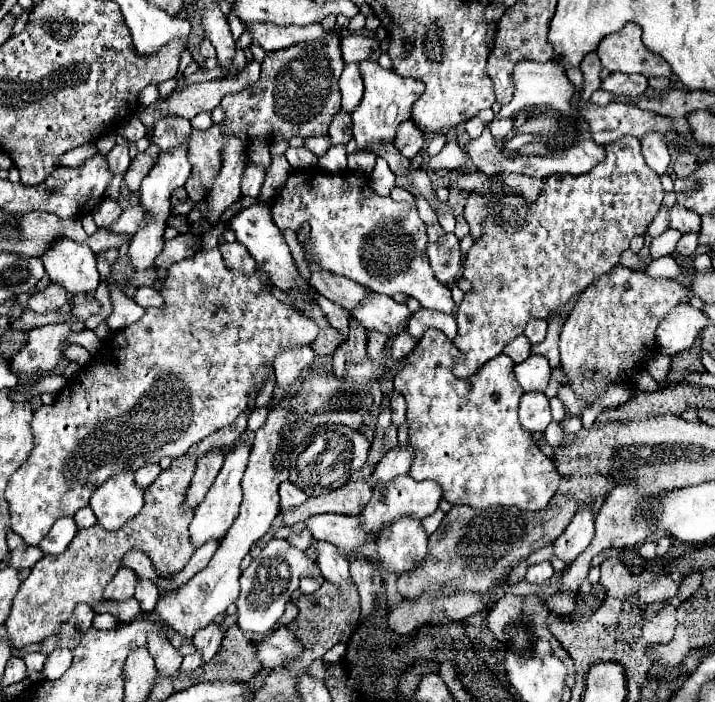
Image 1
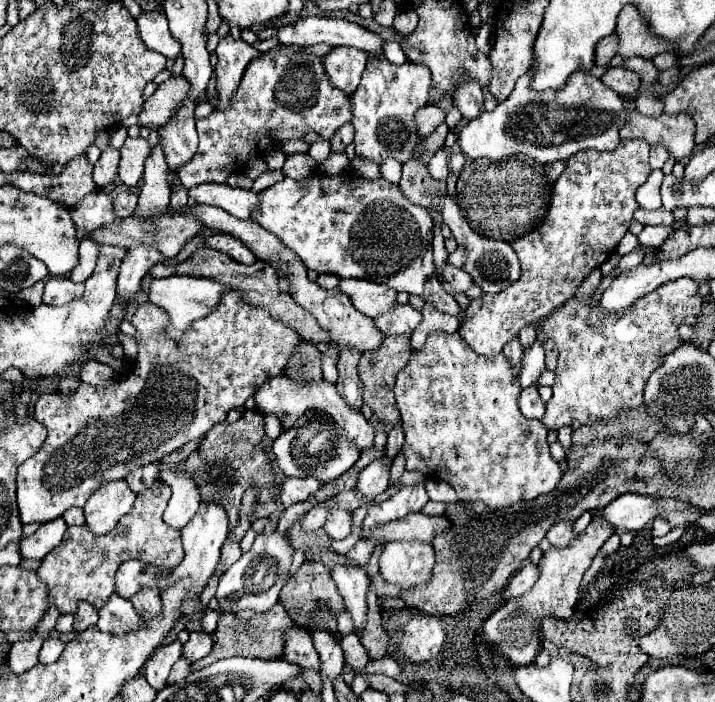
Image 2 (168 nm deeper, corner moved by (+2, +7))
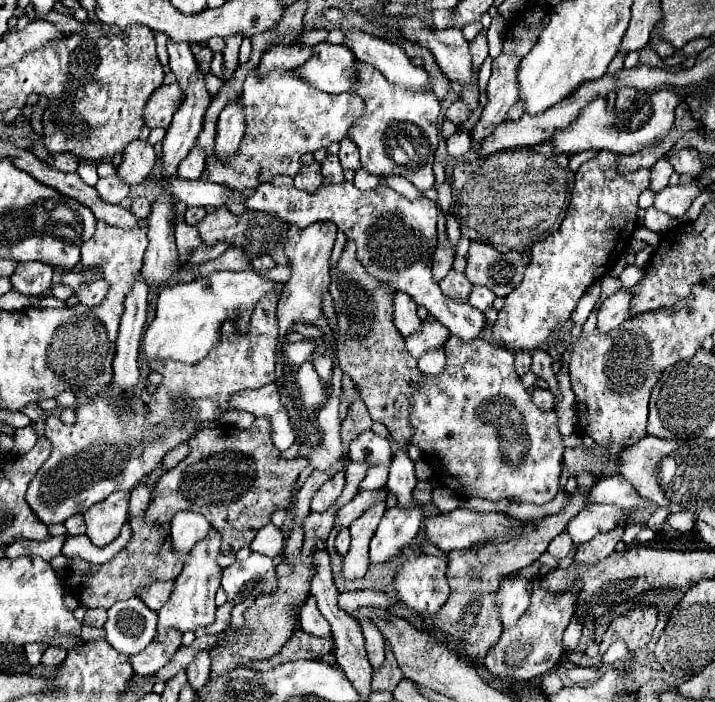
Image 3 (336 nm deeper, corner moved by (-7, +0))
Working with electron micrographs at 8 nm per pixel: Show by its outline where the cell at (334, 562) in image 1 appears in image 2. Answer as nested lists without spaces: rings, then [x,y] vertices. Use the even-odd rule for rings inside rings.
[[[337,563],[331,569],[331,577],[337,583],[339,595],[343,597],[347,611],[353,615],[355,631],[359,631],[359,627],[363,627],[365,615],[367,615],[367,603],[365,603],[365,595],[367,595],[367,587],[369,587],[367,573],[361,567]]]

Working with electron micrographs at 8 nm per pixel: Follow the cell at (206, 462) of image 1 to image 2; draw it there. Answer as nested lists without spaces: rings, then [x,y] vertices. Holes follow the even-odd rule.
[[[163,469],[161,479],[173,489],[173,495],[169,499],[163,519],[169,527],[183,529],[189,523],[189,519],[195,515],[201,503],[199,487],[191,477],[191,473],[171,473],[169,469]]]

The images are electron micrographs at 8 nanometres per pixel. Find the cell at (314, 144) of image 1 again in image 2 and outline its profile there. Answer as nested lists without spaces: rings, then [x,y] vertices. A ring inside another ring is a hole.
[[[317,139],[315,143],[311,143],[311,149],[309,149],[309,155],[317,161],[317,163],[323,163],[327,159],[327,155],[331,153],[331,147],[329,147],[329,141],[325,139]]]

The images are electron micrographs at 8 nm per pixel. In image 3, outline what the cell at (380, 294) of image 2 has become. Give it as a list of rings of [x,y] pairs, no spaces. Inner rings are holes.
[[[398,292],[394,298],[394,324],[400,330],[402,336],[412,336],[420,330],[422,320],[416,314],[416,302],[412,302],[412,298],[408,298],[408,294]]]

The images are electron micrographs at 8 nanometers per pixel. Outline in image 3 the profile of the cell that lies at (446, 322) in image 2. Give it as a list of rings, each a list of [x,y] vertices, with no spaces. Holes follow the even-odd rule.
[[[432,350],[424,356],[418,358],[418,366],[424,374],[440,374],[444,370],[444,364],[446,364],[446,358],[444,358],[444,350]]]

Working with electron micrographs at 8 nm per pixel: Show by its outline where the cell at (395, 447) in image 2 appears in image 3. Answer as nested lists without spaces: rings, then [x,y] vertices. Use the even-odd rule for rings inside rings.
[[[398,450],[396,456],[392,458],[390,466],[390,476],[386,488],[396,496],[398,506],[416,506],[416,500],[412,498],[412,490],[416,486],[416,476],[414,476],[414,462],[410,460],[406,450]]]

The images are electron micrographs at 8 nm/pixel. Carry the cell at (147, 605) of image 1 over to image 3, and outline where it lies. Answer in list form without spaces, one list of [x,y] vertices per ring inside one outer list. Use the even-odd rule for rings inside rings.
[[[178,630],[168,632],[162,642],[152,642],[142,652],[130,656],[130,664],[136,670],[136,674],[140,674],[140,676],[154,674],[178,652],[180,644],[182,644],[182,634]]]

